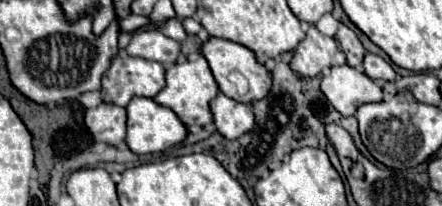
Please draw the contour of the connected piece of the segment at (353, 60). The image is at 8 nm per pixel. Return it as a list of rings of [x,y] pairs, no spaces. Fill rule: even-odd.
[[[339,25],[339,31],[335,35],[339,47],[343,49],[345,57],[347,57],[347,65],[349,67],[355,67],[355,69],[361,69],[361,61],[363,61],[363,55],[365,55],[365,49],[361,45],[361,41],[357,39],[357,35],[345,27],[345,25]]]

